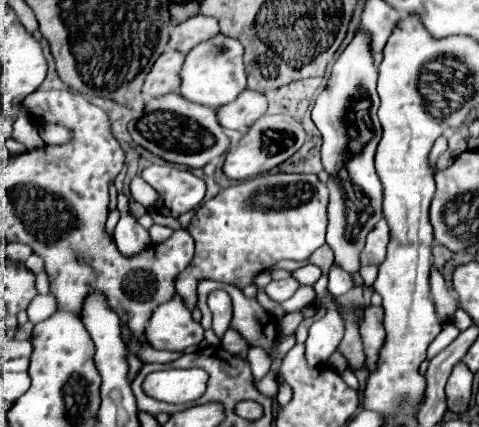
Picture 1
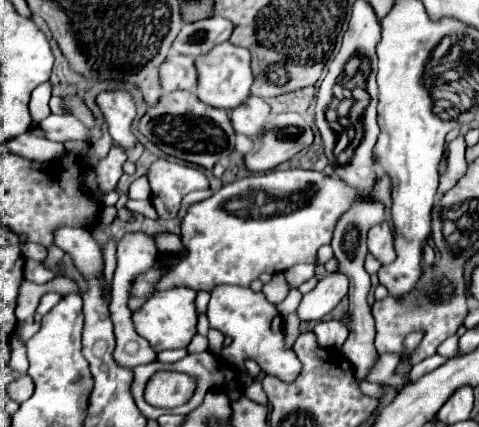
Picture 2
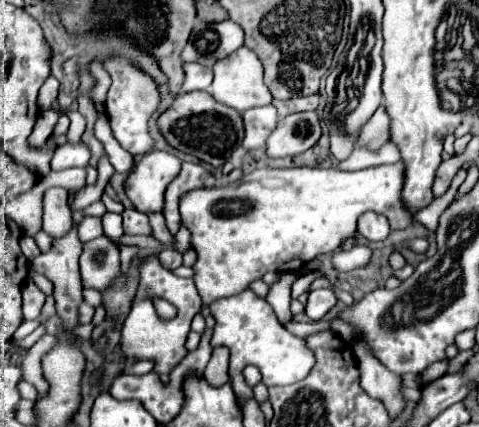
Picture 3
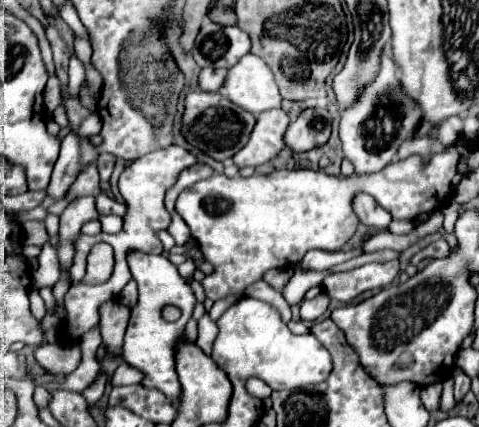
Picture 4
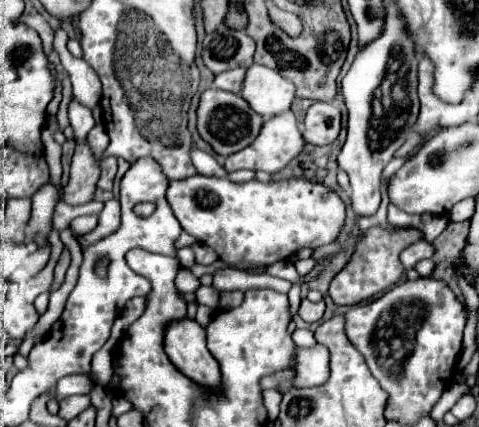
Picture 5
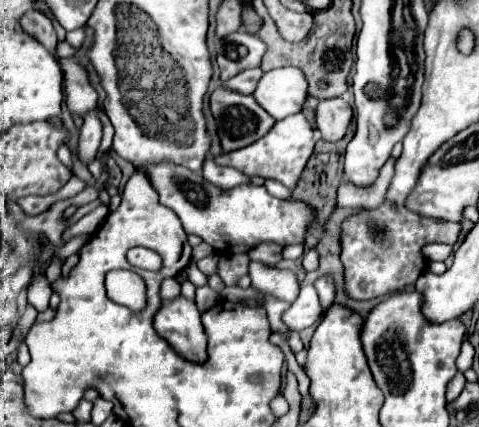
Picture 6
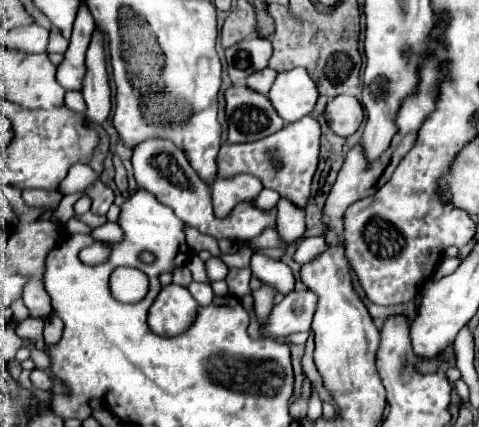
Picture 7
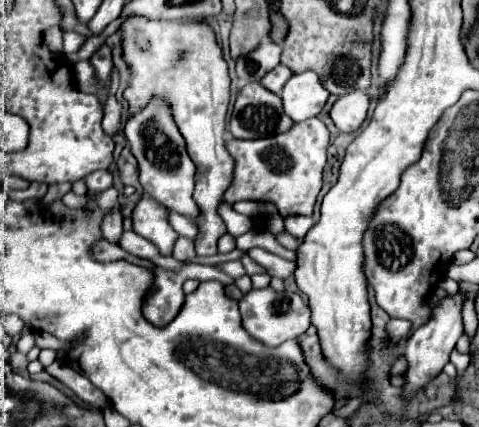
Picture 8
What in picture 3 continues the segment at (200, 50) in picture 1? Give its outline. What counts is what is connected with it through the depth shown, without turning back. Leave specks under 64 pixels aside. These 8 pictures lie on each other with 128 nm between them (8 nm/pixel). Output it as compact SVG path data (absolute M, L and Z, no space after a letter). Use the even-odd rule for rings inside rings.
M246 46L234 52L232 56L220 60L214 64L214 82L208 88L208 92L222 104L236 108L238 112L256 108L256 106L266 106L272 102L272 94L268 92L268 86L264 84L264 68L256 54L248 50Z

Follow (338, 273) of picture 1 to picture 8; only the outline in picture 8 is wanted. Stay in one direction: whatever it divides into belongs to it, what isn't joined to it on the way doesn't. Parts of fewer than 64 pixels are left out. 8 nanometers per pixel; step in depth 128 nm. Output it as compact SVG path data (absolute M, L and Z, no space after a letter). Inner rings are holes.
M270 286L262 290L250 290L240 300L242 326L250 332L250 336L262 342L268 348L280 346L286 340L302 336L310 326L310 308L302 302L300 294L294 292L276 292Z

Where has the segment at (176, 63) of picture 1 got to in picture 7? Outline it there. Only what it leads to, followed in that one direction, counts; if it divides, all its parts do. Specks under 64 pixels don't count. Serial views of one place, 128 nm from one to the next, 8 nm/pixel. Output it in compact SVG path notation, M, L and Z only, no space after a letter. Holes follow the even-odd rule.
M264 68L264 70L254 72L252 76L248 76L246 84L248 84L252 90L260 92L260 94L268 94L268 90L272 88L272 80L276 80L276 76L278 76L276 70L272 70L272 68Z

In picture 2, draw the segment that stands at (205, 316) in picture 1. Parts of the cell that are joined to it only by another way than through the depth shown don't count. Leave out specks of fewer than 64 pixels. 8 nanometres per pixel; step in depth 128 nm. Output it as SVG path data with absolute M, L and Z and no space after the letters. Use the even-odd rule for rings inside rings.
M218 285L218 288L214 288L210 304L208 304L208 320L210 320L212 328L216 328L224 336L232 338L232 344L223 348L221 355L230 366L234 366L240 372L244 388L248 388L252 384L252 376L248 376L248 372L244 368L246 360L256 360L268 376L276 376L282 382L292 382L300 374L302 364L300 364L296 352L292 348L288 348L284 342L282 316L264 298L262 292L254 292L250 288L240 288L240 286ZM180 286L170 288L166 292L156 292L144 306L140 306L134 316L134 328L136 332L146 338L156 352L170 350L170 348L186 348L196 334L196 300L197 292L192 288ZM264 320L266 322L270 320L270 330L268 330L268 326L264 330Z

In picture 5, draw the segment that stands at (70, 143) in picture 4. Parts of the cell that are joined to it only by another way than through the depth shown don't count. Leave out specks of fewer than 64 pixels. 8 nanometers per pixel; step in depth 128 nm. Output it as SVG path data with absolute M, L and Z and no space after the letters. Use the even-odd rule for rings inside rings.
M72 98L72 102L68 104L68 118L70 124L74 128L76 140L82 140L84 136L88 136L88 132L94 128L94 118L92 118L92 110L82 106L76 98Z

